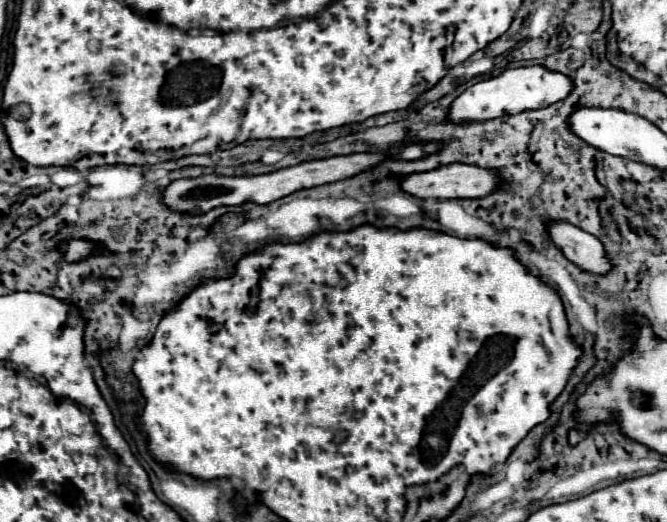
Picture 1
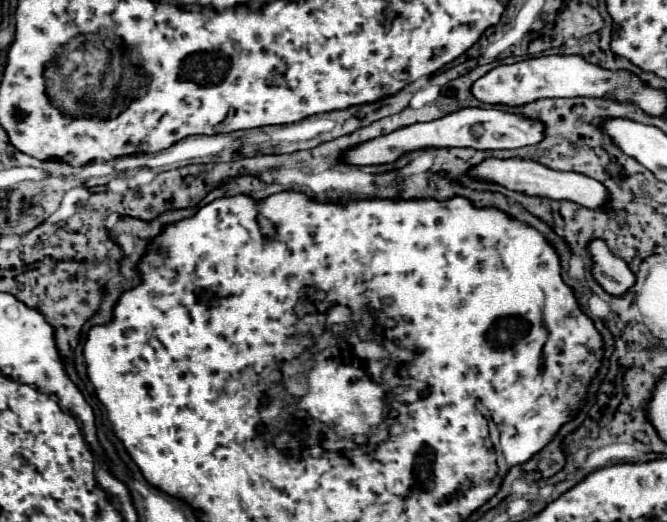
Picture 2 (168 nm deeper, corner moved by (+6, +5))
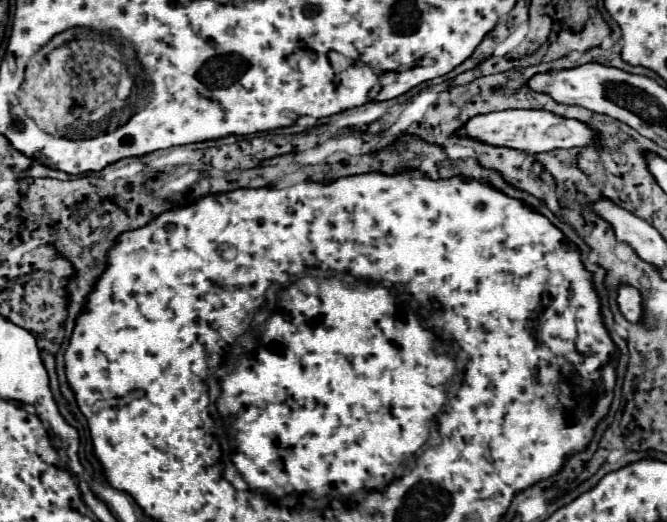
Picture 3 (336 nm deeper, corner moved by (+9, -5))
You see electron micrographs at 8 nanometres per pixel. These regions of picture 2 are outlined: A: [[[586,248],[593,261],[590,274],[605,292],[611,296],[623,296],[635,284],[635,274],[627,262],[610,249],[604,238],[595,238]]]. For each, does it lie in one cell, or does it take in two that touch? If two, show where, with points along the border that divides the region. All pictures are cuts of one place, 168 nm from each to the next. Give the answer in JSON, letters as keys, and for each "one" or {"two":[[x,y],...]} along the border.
{"A":"one"}

